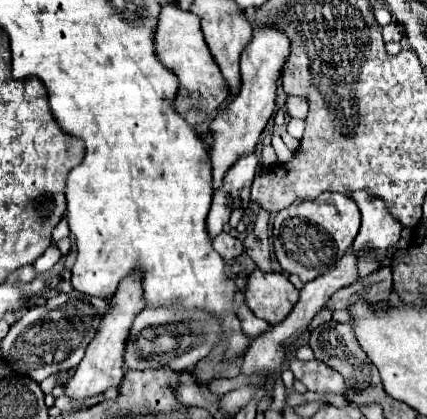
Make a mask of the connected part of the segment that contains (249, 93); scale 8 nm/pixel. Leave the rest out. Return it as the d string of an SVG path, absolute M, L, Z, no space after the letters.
M263 25L253 29L253 37L245 51L241 53L241 91L235 99L217 113L211 121L211 135L215 139L213 147L209 149L211 169L213 169L213 187L219 187L223 173L227 167L247 151L253 151L269 117L275 111L275 97L277 97L277 81L281 77L283 63L291 53L291 41L273 25Z

